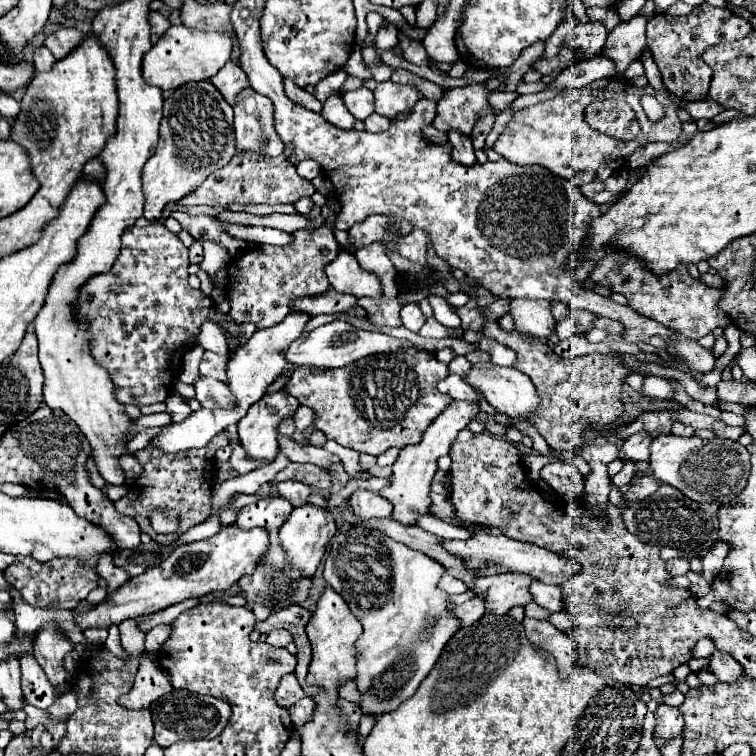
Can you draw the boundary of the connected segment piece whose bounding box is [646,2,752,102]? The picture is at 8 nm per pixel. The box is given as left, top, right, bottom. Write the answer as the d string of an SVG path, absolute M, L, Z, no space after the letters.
M700 4L692 14L688 16L668 16L660 14L648 22L648 48L652 52L654 62L660 68L664 88L668 94L682 98L684 102L698 102L708 96L712 70L706 68L706 62L702 60L702 54L706 48L722 42L732 42L746 38L752 32L752 24L748 26L748 20L732 14L728 8L716 8L710 4Z

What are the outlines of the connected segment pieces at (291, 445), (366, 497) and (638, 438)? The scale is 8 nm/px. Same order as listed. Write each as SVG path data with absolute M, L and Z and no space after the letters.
M278 436L278 442L280 442L280 452L284 452L292 462L310 462L320 468L330 468L332 464L340 462L336 454L330 454L328 450L316 446L300 446L288 436Z
M356 490L350 498L350 508L360 520L370 518L388 518L392 514L392 504L370 490Z
M641 431L628 438L622 449L626 457L644 461L649 458L651 442L652 438L645 431Z

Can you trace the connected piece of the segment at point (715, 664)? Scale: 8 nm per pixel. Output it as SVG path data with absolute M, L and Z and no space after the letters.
M716 650L712 656L708 656L708 670L720 682L734 682L740 676L744 676L740 664L736 664L736 660L732 660L732 656L728 656L726 652L720 652L720 650Z

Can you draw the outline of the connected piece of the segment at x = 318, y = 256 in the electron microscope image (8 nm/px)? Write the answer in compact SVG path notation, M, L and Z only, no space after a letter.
M324 222L316 230L300 230L288 246L260 246L246 250L228 264L228 296L232 302L230 318L236 322L252 322L258 328L268 328L286 318L290 312L288 300L296 296L316 296L330 288L324 266L336 258L340 246L334 238L334 224Z

